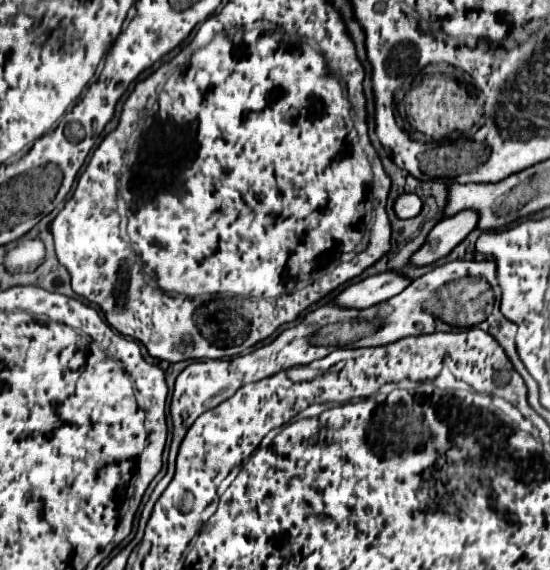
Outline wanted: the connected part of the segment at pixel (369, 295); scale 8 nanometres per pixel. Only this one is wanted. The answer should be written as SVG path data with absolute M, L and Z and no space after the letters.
M380 273L346 285L336 295L332 295L328 303L338 307L348 307L348 309L364 309L398 295L408 283L410 281L404 279L402 275Z

